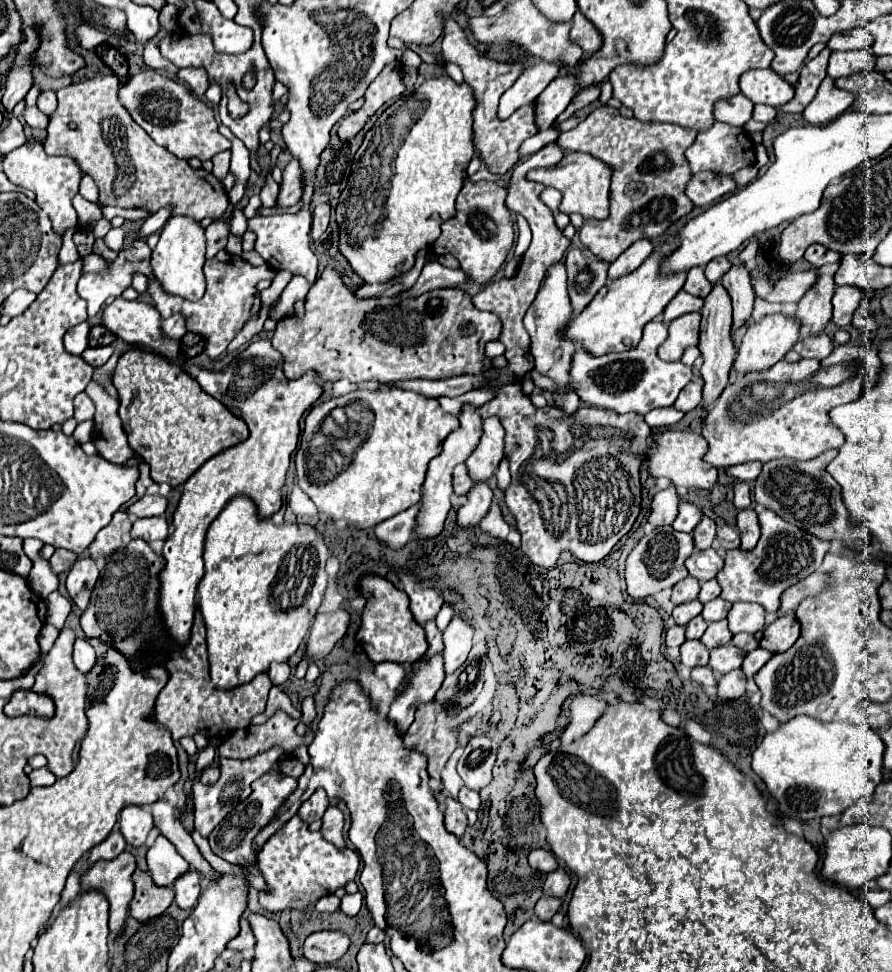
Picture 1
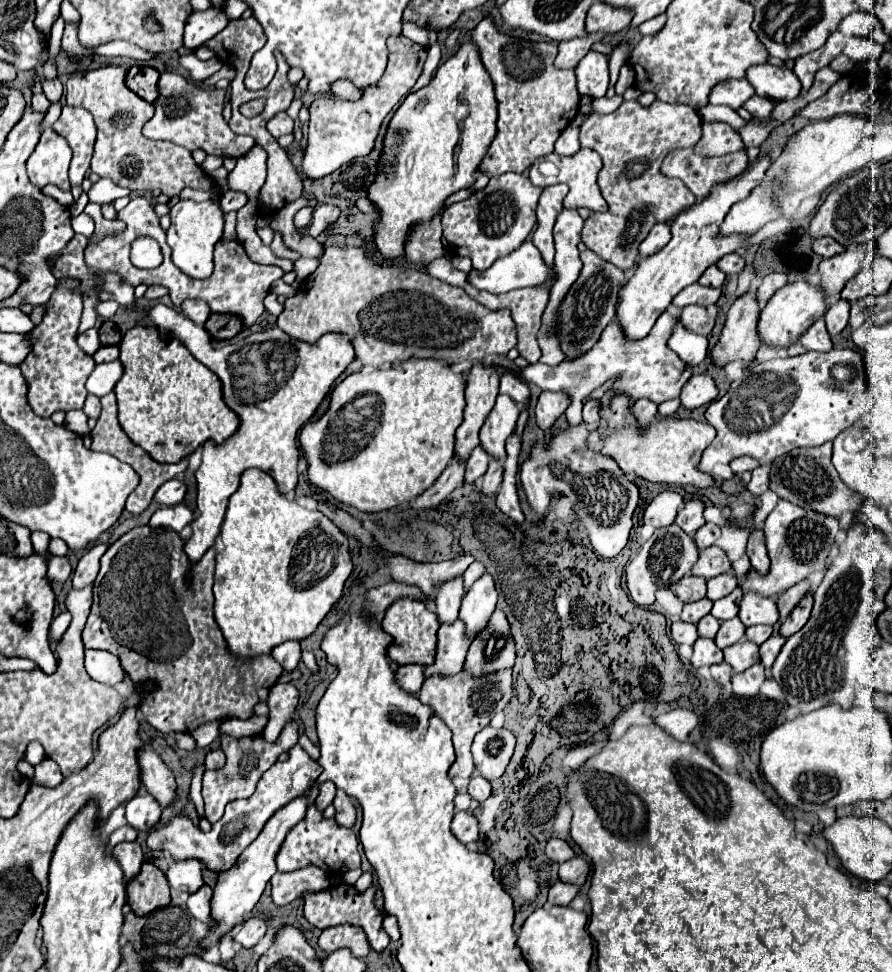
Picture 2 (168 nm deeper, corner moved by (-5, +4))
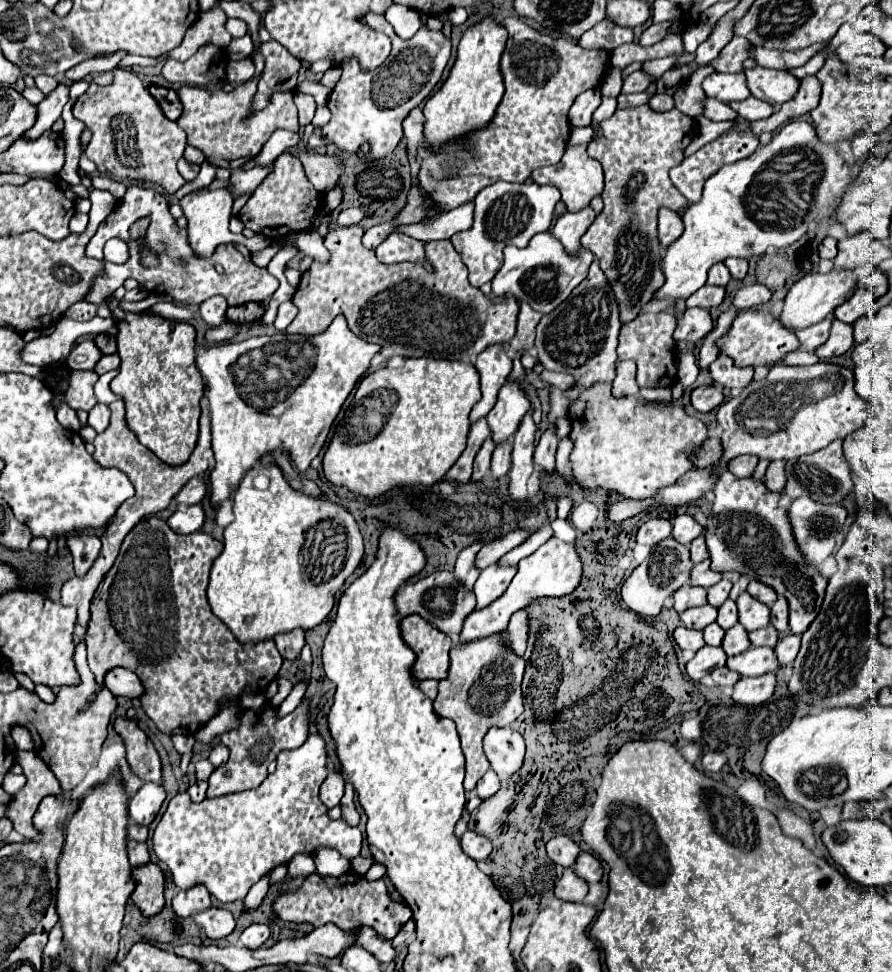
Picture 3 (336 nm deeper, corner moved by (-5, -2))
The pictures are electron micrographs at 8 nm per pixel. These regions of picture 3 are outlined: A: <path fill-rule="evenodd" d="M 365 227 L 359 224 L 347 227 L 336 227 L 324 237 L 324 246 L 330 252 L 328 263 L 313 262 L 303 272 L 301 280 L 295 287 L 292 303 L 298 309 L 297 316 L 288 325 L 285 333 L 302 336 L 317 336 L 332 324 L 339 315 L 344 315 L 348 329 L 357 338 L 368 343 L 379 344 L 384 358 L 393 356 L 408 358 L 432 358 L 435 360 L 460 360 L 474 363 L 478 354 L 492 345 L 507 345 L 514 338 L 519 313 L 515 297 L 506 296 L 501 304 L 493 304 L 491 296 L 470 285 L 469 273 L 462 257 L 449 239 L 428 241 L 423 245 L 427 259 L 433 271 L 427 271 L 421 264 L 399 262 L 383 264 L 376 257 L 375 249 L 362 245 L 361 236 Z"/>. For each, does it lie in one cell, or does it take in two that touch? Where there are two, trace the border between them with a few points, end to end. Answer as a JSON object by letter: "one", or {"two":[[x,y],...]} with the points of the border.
{"A":"one"}

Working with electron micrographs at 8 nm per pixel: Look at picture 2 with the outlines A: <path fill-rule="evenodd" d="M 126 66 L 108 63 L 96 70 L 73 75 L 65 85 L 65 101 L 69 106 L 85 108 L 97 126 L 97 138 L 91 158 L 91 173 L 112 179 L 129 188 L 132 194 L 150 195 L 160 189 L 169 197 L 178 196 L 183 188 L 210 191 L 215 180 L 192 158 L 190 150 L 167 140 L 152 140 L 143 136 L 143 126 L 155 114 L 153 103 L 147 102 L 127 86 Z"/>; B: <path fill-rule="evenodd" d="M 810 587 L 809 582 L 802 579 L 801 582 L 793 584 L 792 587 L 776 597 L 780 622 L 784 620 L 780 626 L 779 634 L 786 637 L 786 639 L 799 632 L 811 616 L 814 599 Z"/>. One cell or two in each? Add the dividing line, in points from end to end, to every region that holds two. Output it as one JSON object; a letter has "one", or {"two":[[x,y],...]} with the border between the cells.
{"A":"one","B":{"two":[[809,591],[795,605],[783,619]]}}

